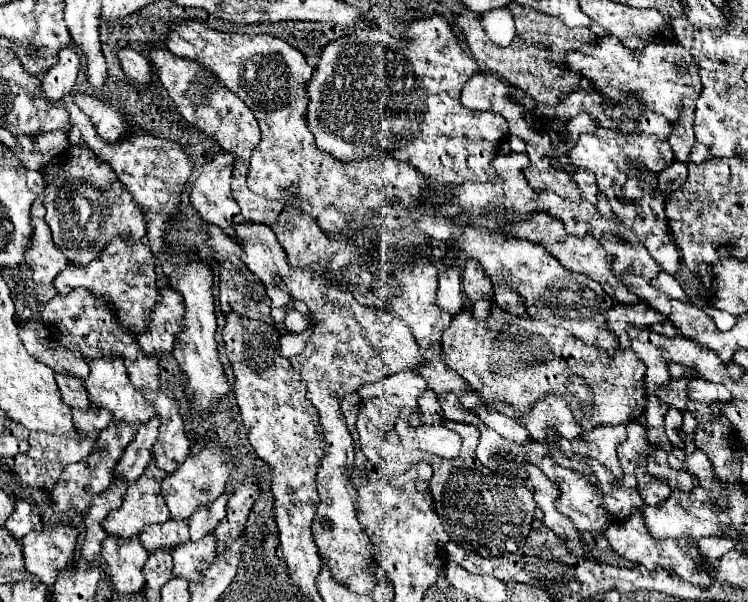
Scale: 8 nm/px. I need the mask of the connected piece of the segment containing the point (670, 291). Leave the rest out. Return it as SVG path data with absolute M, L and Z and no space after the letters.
M660 272L660 276L656 276L656 280L652 280L652 284L656 284L656 288L660 288L660 292L664 292L666 296L672 296L672 298L676 298L676 300L684 300L684 304L692 304L692 302L688 300L688 296L684 294L682 286L678 284L678 280L672 278L670 274Z

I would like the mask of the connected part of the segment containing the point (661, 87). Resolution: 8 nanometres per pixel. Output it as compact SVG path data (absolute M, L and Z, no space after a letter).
M608 34L598 38L594 44L586 44L576 52L568 52L566 62L572 72L580 72L584 78L588 78L590 84L604 96L618 102L636 98L648 110L664 114L670 122L676 122L680 112L684 112L684 98L698 100L702 92L700 66L678 42L648 44L642 50L630 50L622 46L616 36Z

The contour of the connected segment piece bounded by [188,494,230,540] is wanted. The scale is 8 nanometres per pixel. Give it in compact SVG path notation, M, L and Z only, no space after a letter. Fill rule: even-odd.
M228 494L218 496L212 504L208 506L200 506L190 518L188 518L188 526L190 526L190 540L200 540L206 534L214 532L216 524L220 524L220 520L226 516L226 502L228 502Z

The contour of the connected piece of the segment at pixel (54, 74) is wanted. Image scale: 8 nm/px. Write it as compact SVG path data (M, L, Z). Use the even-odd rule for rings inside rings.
M68 46L66 50L60 52L56 68L52 68L50 72L46 72L46 76L40 78L44 98L52 102L64 98L72 90L76 74L78 74L78 50L74 46Z

